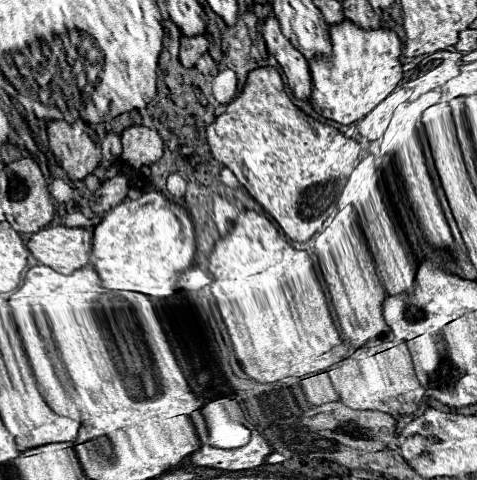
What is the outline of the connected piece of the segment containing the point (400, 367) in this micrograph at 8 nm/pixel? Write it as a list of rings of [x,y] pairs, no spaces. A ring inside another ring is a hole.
[[[398,344],[378,354],[370,354],[368,350],[360,348],[352,356],[334,364],[328,374],[336,392],[340,394],[340,402],[354,410],[380,410],[396,418],[416,414],[416,408],[420,408],[424,400],[424,388],[416,380],[406,344]]]

